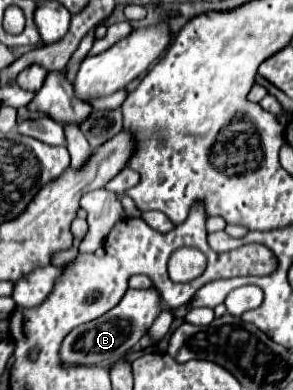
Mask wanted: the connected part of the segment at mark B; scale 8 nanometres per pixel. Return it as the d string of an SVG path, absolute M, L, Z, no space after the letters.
M152 286L146 290L134 290L130 288L120 304L106 312L106 316L96 318L94 322L76 326L62 342L60 346L60 358L66 364L82 364L82 366L92 366L92 364L108 364L116 362L120 356L124 356L152 326L156 316L162 312L162 296L160 292Z

